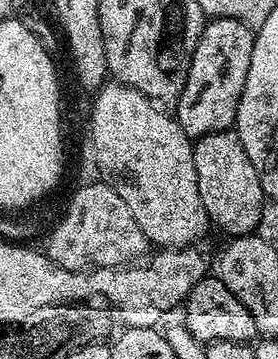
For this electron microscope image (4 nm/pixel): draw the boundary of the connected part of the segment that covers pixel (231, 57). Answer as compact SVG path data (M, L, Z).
M220 16L211 19L203 27L200 42L196 42L196 50L192 54L192 62L188 66L186 85L176 105L176 119L178 125L184 130L184 134L197 138L213 132L225 132L235 127L238 119L238 99L242 96L244 82L248 78L248 66L252 62L253 45L254 32L251 25L239 20Z

